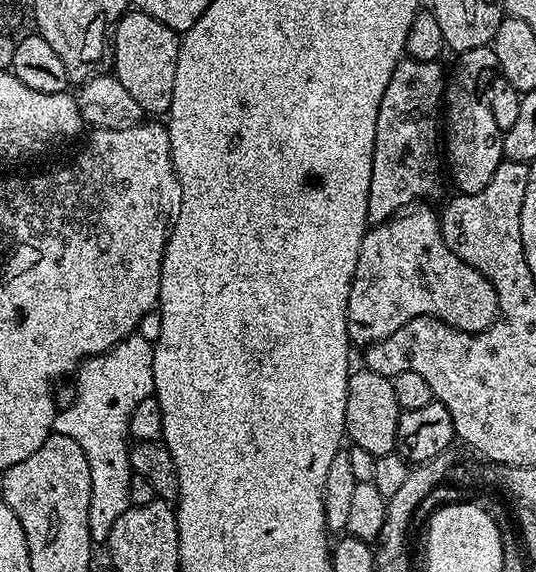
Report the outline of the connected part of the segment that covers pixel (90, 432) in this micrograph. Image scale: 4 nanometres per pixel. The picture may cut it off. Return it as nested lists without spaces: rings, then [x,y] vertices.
[[[134,334],[118,342],[111,350],[82,360],[80,368],[75,373],[77,397],[66,412],[65,409],[58,411],[57,417],[53,419],[53,432],[59,436],[75,438],[75,442],[83,446],[83,454],[87,454],[87,466],[91,466],[91,506],[87,526],[95,542],[108,541],[115,518],[119,518],[119,514],[123,514],[131,506],[129,503],[131,479],[129,423],[135,406],[139,406],[143,398],[153,395],[153,345],[142,336]]]

